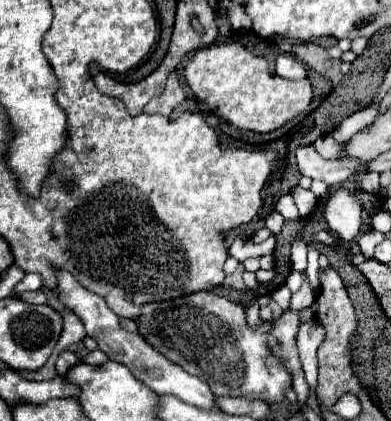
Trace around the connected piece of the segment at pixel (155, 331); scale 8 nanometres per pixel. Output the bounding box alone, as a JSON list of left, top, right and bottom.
[137,292,291,404]

